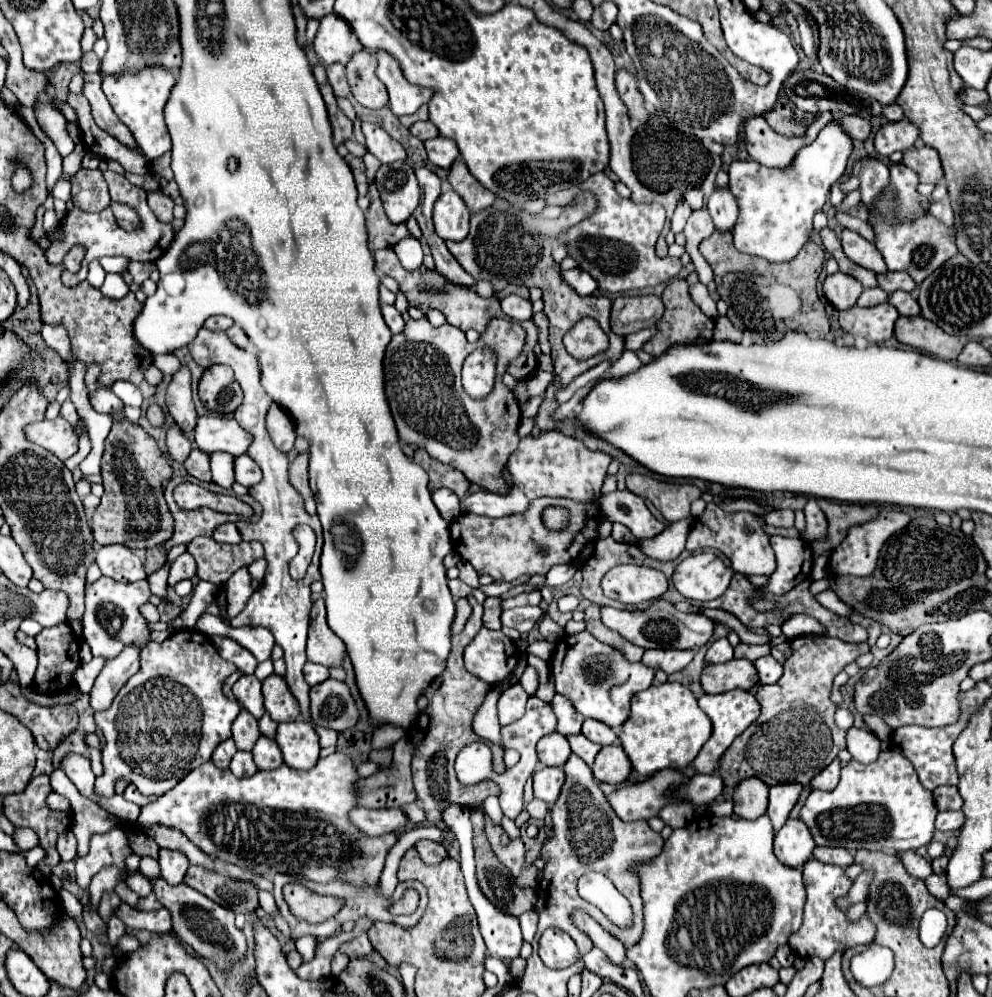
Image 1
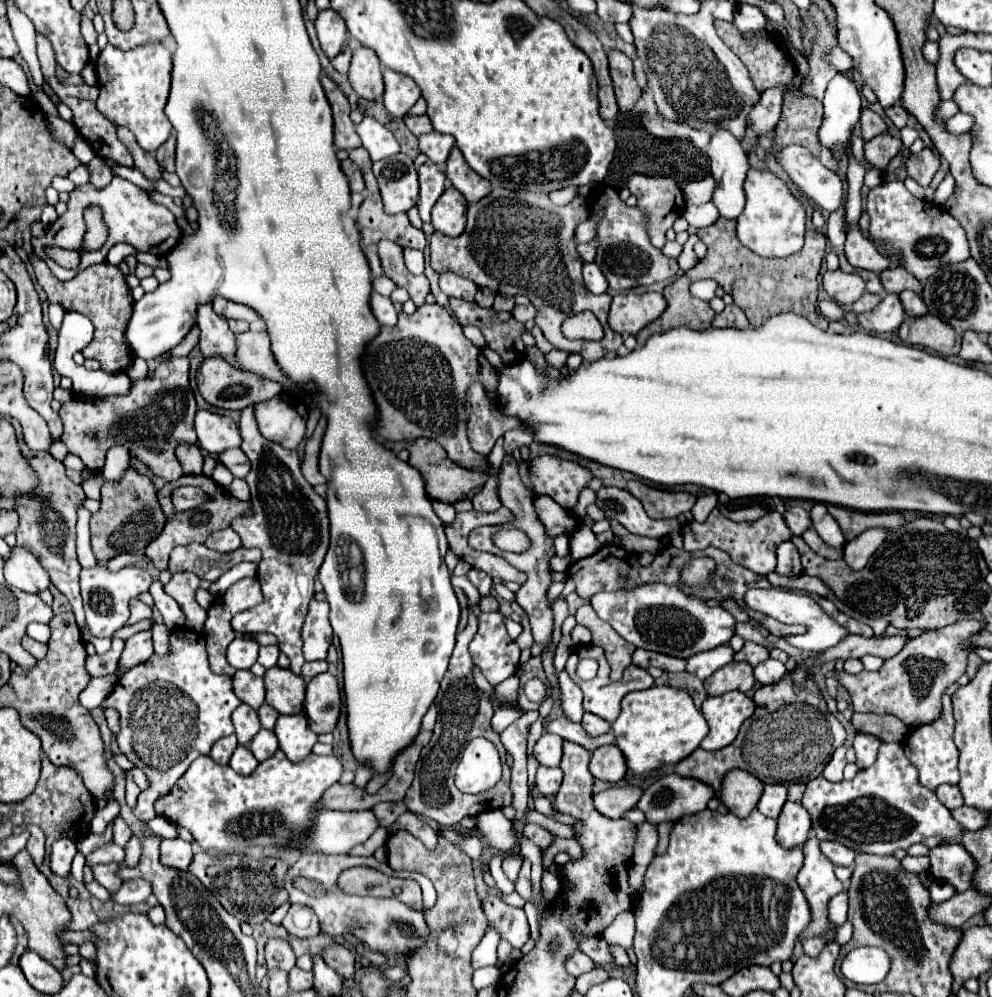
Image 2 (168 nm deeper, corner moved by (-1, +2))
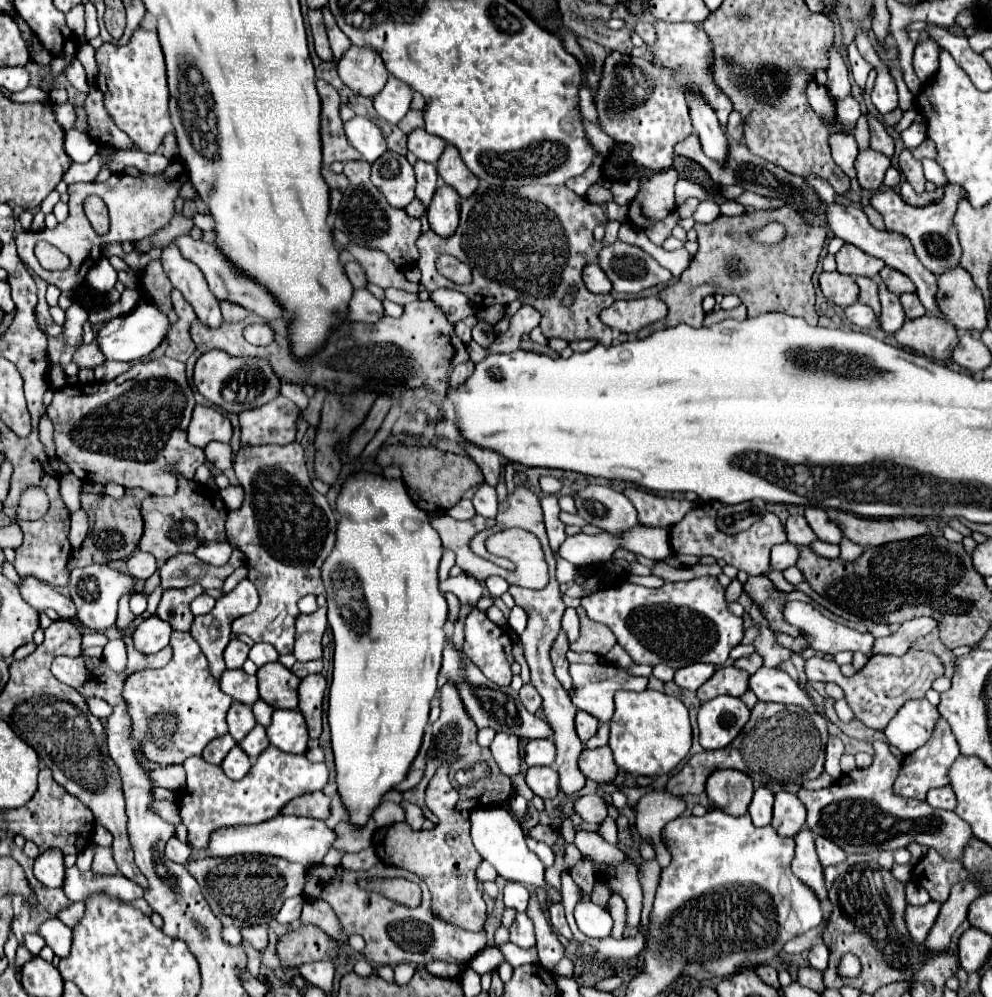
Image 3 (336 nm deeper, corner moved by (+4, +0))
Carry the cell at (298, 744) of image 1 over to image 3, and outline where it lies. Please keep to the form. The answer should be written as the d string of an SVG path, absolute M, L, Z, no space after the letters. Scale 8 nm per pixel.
M275 709L273 721L267 727L269 741L285 753L305 753L307 725L299 709Z

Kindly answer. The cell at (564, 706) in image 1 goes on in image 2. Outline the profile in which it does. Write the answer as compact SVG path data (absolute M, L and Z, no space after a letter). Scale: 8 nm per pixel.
M566 671L560 673L558 681L560 681L560 709L562 709L564 717L574 723L580 723L582 715L584 715L580 687L568 677Z

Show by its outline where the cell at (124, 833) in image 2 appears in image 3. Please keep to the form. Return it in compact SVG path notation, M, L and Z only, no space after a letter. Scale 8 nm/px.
M95 825L95 833L93 833L93 841L97 843L97 845L111 845L111 841L113 841L113 837L111 837L111 833L103 827L103 825Z

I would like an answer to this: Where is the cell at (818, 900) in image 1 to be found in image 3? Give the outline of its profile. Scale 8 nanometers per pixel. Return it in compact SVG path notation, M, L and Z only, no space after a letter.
M809 829L799 831L797 837L795 837L795 857L793 857L791 869L805 885L809 885L817 893L817 897L821 901L827 901L823 867L819 863L813 833Z

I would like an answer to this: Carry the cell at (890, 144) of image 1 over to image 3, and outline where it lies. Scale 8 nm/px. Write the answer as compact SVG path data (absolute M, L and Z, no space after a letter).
M865 149L857 155L857 161L855 161L855 171L857 171L857 181L863 189L871 189L871 191L877 191L883 187L883 177L885 177L885 171L887 167L891 165L891 161L873 151L873 149Z

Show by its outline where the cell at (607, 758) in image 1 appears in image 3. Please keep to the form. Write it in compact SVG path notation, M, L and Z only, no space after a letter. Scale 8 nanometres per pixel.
M599 747L599 749L583 749L579 757L579 769L587 779L601 783L611 783L617 775L617 765L613 763L613 755L609 747Z

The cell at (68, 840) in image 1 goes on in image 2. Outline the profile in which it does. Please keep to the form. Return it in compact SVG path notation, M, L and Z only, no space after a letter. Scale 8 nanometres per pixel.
M64 837L58 843L54 843L52 853L50 853L50 869L52 869L52 873L68 875L74 855L76 855L76 843L74 841Z

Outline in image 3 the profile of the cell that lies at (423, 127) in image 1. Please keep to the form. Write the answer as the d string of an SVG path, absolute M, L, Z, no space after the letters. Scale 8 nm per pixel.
M409 111L401 121L399 121L399 125L397 125L403 133L411 133L413 129L417 129L417 127L423 127L423 113L421 111Z

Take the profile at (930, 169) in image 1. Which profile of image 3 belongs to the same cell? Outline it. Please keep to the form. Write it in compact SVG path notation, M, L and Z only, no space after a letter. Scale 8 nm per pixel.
M905 149L901 151L899 155L899 169L903 171L905 179L911 183L911 187L917 191L917 193L923 193L925 191L925 177L923 177L923 167L919 161L915 161L911 157L911 153Z

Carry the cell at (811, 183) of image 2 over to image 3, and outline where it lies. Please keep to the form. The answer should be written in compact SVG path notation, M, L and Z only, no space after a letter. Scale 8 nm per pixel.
M809 175L807 181L809 181L809 185L821 195L821 201L823 201L825 207L827 207L827 221L829 221L829 225L831 225L835 237L841 237L845 243L851 243L851 245L859 247L861 251L865 251L867 255L879 257L885 265L889 265L889 267L893 267L893 269L905 273L905 275L917 285L917 295L919 295L919 299L921 299L923 307L925 307L929 313L933 313L935 317L941 317L941 311L939 311L937 301L935 301L935 295L937 295L937 277L921 265L921 261L917 259L917 255L915 255L913 245L909 243L909 239L905 239L905 235L901 235L901 233L877 231L877 229L873 229L871 223L867 221L867 215L863 213L863 209L859 209L859 207L845 207L843 203L839 203L839 201L837 201L837 195L835 195L835 191L833 191L833 187L829 187L829 183L825 183L823 179L819 179L819 177L815 177L815 175Z

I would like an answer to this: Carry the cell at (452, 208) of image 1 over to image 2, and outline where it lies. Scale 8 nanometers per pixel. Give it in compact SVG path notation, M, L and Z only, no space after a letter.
M448 187L432 209L432 225L436 231L458 237L466 227L466 199L454 187Z

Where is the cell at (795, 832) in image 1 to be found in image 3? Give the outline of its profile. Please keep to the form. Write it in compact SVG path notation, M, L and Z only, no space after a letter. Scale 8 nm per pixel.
M789 791L775 793L773 807L773 823L775 831L783 837L795 837L797 831L805 825L805 807L803 803Z

